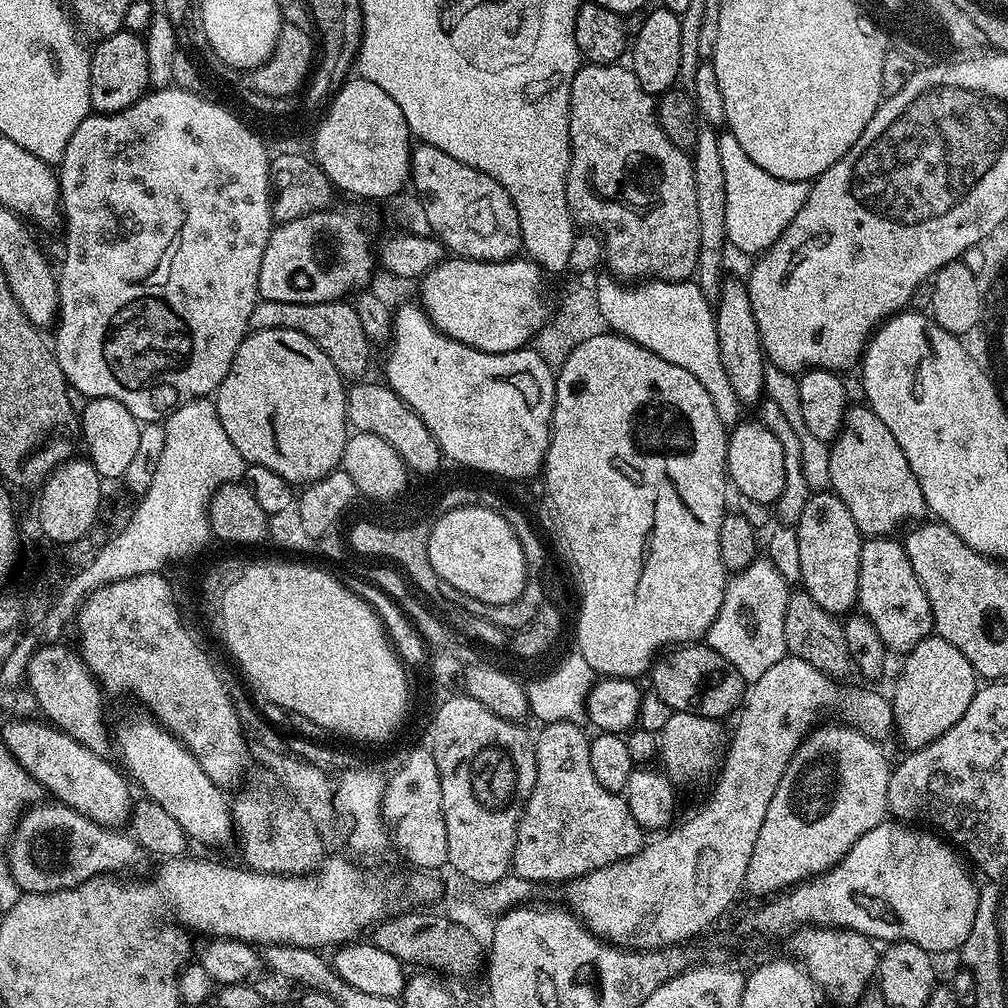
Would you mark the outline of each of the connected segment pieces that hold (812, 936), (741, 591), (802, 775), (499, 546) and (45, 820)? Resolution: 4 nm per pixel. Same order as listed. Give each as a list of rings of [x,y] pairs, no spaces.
[[[805,926],[791,933],[793,957],[808,971],[812,983],[836,1004],[855,1006],[878,972],[878,948],[869,937],[849,928]]]
[[[768,558],[750,562],[746,570],[735,573],[724,585],[724,601],[718,610],[718,618],[714,618],[708,628],[706,643],[718,650],[746,682],[762,678],[770,666],[789,655],[783,634],[789,591],[790,583]]]
[[[843,722],[823,724],[813,727],[812,731],[804,737],[782,774],[782,782],[778,782],[778,790],[774,790],[774,798],[770,798],[770,810],[766,810],[766,822],[762,822],[762,830],[758,830],[758,842],[754,842],[754,854],[750,854],[750,866],[746,870],[744,879],[745,889],[749,893],[752,891],[754,895],[760,896],[756,898],[771,897],[777,892],[783,892],[795,885],[802,884],[806,880],[811,880],[813,876],[819,876],[820,873],[833,868],[848,853],[850,846],[854,846],[854,842],[858,842],[858,838],[862,838],[862,834],[866,834],[866,830],[874,830],[874,826],[885,823],[886,817],[889,815],[888,787],[892,777],[892,768],[890,763],[888,764],[887,758],[884,757],[883,750],[880,749],[883,747],[868,733],[860,731],[859,728],[851,724]]]
[[[478,504],[441,511],[438,516],[428,534],[430,566],[434,566],[438,578],[450,582],[454,590],[478,598],[478,602],[513,604],[522,594],[528,570],[508,517]]]
[[[37,802],[31,807],[27,809],[17,819],[16,821],[16,829],[12,832],[12,838],[8,841],[8,865],[10,866],[10,870],[14,874],[14,880],[18,882],[18,886],[20,887],[21,893],[26,892],[57,892],[58,890],[62,890],[63,888],[76,888],[82,882],[86,882],[90,878],[94,878],[95,876],[101,874],[124,874],[127,868],[136,868],[140,863],[146,859],[146,853],[143,848],[140,847],[139,842],[137,840],[132,839],[131,835],[127,831],[117,830],[115,828],[107,828],[106,826],[102,826],[98,822],[94,822],[90,818],[86,818],[82,814],[78,814],[78,810],[74,810],[70,807],[69,804],[62,804],[59,802],[47,802],[48,804],[44,804],[45,802]]]

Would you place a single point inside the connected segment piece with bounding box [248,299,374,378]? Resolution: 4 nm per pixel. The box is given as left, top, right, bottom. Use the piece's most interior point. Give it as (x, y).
(334, 326)

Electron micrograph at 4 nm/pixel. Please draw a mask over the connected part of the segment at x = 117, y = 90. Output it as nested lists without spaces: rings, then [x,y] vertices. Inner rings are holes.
[[[121,30],[103,37],[97,44],[100,45],[91,49],[90,62],[92,112],[96,114],[121,112],[134,102],[138,102],[150,88],[143,35]]]

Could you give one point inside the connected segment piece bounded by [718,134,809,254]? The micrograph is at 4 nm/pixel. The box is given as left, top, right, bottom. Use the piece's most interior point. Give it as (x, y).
(759, 207)

